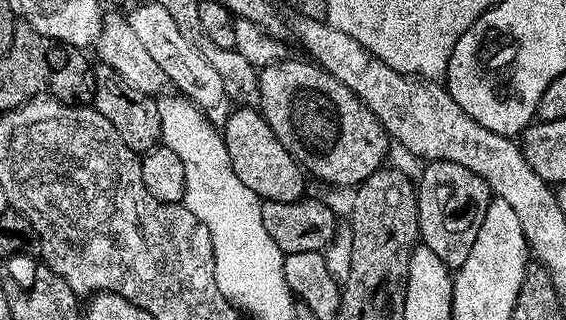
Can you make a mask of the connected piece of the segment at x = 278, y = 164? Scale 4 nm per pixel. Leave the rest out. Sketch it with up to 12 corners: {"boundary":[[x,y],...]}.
{"boundary":[[257,109],[220,133],[236,176],[258,198],[296,202],[302,167]]}

